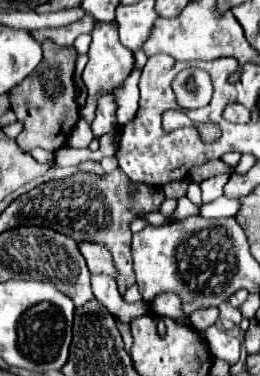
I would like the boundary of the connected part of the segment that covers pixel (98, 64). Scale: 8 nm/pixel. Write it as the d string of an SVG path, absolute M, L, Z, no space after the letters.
M98 22L98 26L92 30L92 44L90 44L88 58L90 60L88 60L88 64L84 68L84 74L82 74L82 78L86 82L86 88L88 88L88 98L86 98L86 106L80 112L82 112L82 116L88 122L92 122L98 98L104 96L104 94L114 92L116 88L120 88L124 84L124 80L128 78L128 74L132 72L132 68L134 68L134 54L120 44L116 24Z

